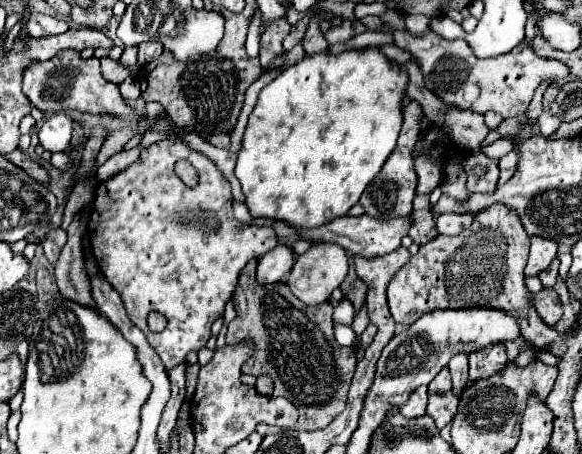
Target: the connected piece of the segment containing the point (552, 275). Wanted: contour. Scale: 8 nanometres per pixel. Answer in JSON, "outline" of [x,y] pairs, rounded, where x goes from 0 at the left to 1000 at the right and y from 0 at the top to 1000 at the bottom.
{"outline":[[[955,568],[938,595],[931,595],[931,604],[924,604],[924,612],[931,617],[931,626],[935,626],[938,634],[952,630],[952,621],[955,621],[955,612],[959,612],[959,586],[962,586],[962,573]]]}

